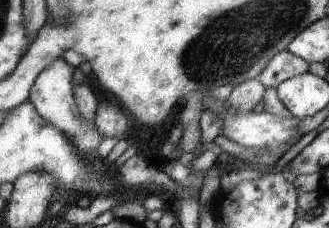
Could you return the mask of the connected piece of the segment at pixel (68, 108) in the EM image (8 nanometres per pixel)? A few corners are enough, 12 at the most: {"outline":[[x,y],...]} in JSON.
{"outline":[[62,56],[29,94],[41,117],[83,154],[98,156],[104,138],[81,119],[73,97],[74,68]]}

